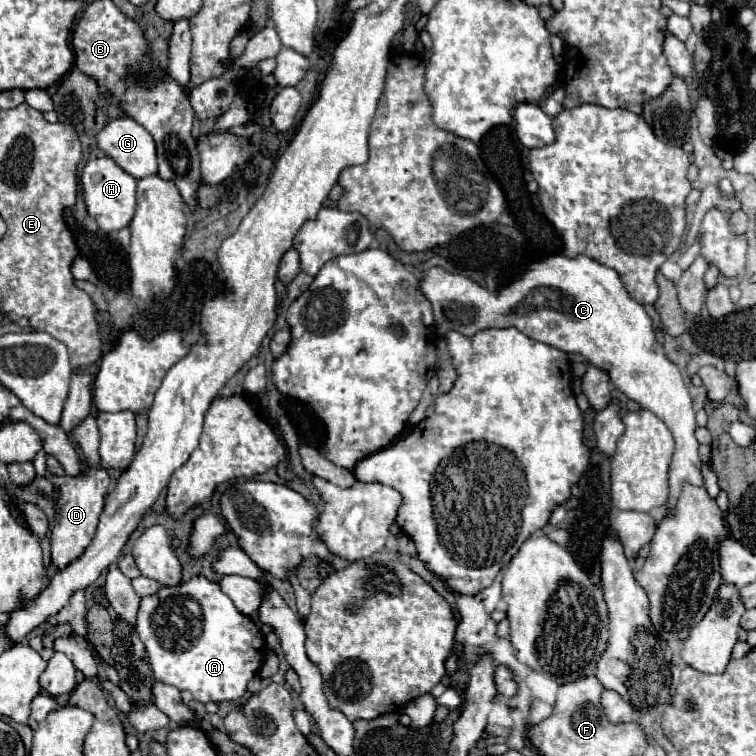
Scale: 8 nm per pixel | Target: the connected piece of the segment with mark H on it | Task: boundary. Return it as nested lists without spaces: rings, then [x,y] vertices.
[[[102,156],[90,160],[82,170],[82,188],[90,218],[94,218],[104,232],[118,232],[130,224],[136,210],[136,178],[126,174],[112,158]]]

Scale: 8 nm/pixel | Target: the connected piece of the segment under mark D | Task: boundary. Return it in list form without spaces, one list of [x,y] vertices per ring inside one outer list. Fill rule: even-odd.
[[[88,416],[72,432],[72,438],[80,446],[80,450],[86,458],[86,470],[84,470],[84,474],[78,474],[78,476],[62,476],[62,478],[52,480],[56,490],[60,492],[58,500],[54,502],[56,518],[54,518],[54,526],[52,526],[52,564],[56,568],[68,566],[86,550],[86,546],[90,544],[90,540],[96,532],[98,518],[100,518],[100,512],[104,508],[104,496],[110,490],[108,470],[104,470],[100,466],[100,454],[98,454],[100,434],[98,434],[98,426],[96,426],[96,418]]]

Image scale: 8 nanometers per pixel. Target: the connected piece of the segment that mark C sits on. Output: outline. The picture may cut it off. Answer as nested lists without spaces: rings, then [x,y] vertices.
[[[562,254],[532,262],[510,286],[490,294],[486,288],[468,280],[462,274],[450,274],[442,268],[432,268],[420,282],[424,296],[432,302],[438,334],[448,330],[474,334],[482,328],[514,326],[532,340],[550,344],[568,354],[582,354],[592,366],[610,376],[614,388],[638,402],[644,410],[656,414],[674,438],[674,456],[670,464],[670,498],[666,514],[674,510],[682,484],[704,486],[698,458],[698,440],[694,438],[696,420],[692,408],[690,372],[680,372],[664,354],[664,348],[654,338],[652,318],[644,306],[632,300],[620,282],[616,270],[598,264],[588,256],[566,258]]]

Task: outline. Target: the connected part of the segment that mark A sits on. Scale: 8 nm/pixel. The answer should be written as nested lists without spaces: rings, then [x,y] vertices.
[[[192,576],[178,586],[164,586],[156,594],[142,598],[136,630],[150,654],[154,678],[178,690],[192,692],[194,700],[202,704],[232,702],[242,698],[246,692],[246,684],[254,678],[254,674],[258,674],[266,656],[266,640],[260,628],[250,620],[250,616],[236,610],[236,606],[220,590],[220,584],[216,580],[208,580],[206,576]]]

